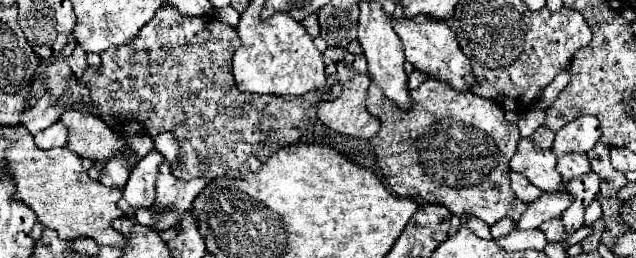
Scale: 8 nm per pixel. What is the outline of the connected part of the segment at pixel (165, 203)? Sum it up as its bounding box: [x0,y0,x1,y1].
[154,161,208,229]

